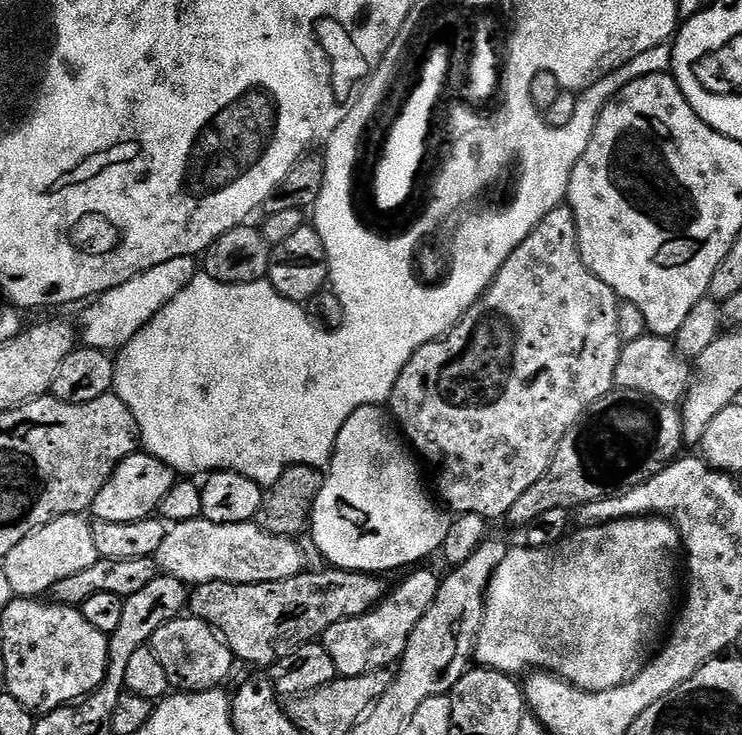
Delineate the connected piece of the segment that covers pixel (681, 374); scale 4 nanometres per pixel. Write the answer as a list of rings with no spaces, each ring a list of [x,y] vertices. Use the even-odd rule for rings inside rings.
[[[645,334],[634,342],[624,344],[620,349],[616,388],[625,392],[637,392],[650,400],[663,404],[679,405],[694,379],[689,361],[676,351],[675,343],[666,336]]]

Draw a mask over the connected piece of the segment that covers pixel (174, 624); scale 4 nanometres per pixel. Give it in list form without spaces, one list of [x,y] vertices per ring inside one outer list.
[[[191,614],[166,622],[166,626],[152,635],[150,647],[158,662],[162,662],[162,670],[166,670],[169,685],[177,693],[210,692],[219,689],[220,683],[230,677],[234,659],[230,646],[216,629]]]

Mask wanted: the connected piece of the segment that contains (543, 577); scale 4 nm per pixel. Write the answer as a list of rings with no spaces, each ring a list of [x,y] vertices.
[[[656,514],[649,517],[631,516],[629,520],[611,520],[605,524],[584,526],[579,530],[581,532],[575,533],[573,531],[571,535],[563,539],[558,545],[558,550],[555,547],[509,547],[506,558],[502,558],[502,566],[498,566],[498,570],[494,570],[494,574],[490,578],[490,586],[484,594],[484,617],[482,618],[480,633],[476,639],[474,653],[475,663],[479,667],[493,668],[495,672],[507,672],[509,674],[517,674],[516,672],[528,674],[533,670],[539,670],[553,676],[559,676],[560,679],[568,684],[573,684],[581,692],[605,692],[630,682],[648,665],[654,649],[661,643],[662,637],[665,635],[666,625],[669,623],[668,615],[672,612],[672,599],[676,596],[676,567],[679,564],[681,567],[682,564],[680,532],[671,520],[661,518]]]

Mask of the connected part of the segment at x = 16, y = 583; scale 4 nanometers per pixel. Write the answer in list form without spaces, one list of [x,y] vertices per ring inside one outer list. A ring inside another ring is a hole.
[[[83,515],[54,518],[54,522],[26,534],[26,538],[22,538],[22,542],[18,542],[18,546],[14,546],[14,550],[10,550],[10,554],[2,557],[4,580],[16,591],[13,593],[17,597],[43,597],[50,590],[50,586],[54,586],[54,582],[62,582],[62,578],[71,578],[72,575],[80,573],[81,570],[94,566],[94,562],[100,559],[100,555],[98,554],[98,546],[94,546],[92,524],[84,519]]]

